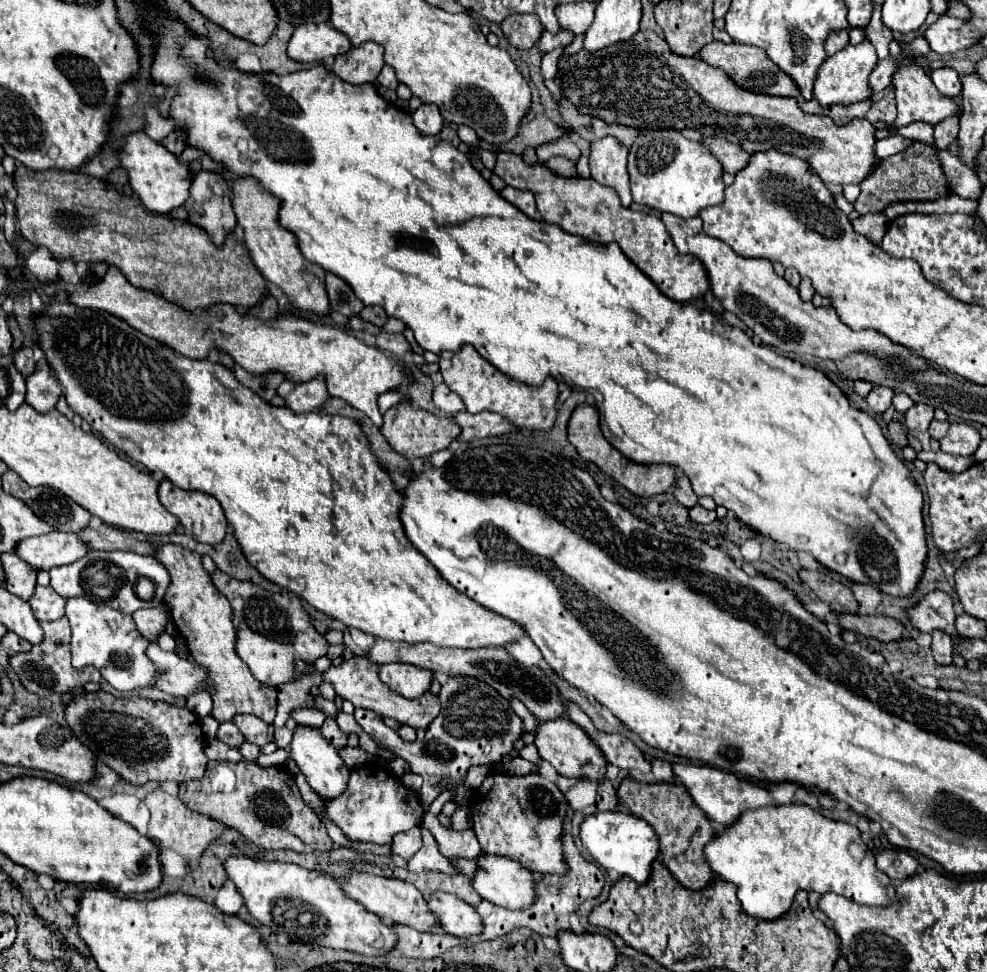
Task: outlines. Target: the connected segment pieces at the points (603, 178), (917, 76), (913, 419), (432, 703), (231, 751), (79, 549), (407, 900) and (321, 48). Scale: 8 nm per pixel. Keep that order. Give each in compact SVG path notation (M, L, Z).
M607 136L605 140L593 142L589 166L591 178L595 178L603 186L613 188L621 198L621 204L629 206L633 202L627 174L627 152L625 148L621 148L621 144L617 144L617 140Z
M901 58L897 60L897 70L893 72L891 76L891 86L895 90L895 100L897 100L897 120L894 122L894 126L905 126L905 124L911 124L911 122L929 122L929 124L937 124L953 114L957 114L961 108L957 106L957 102L953 102L951 98L943 96L937 92L935 84L929 80L929 74L915 64L915 60L911 58Z
M913 404L909 412L905 412L905 426L909 432L913 430L925 432L931 420L933 420L933 408L927 404Z
M353 656L349 658L347 662L343 662L341 666L331 666L327 672L317 672L317 668L309 662L303 662L303 660L297 660L295 662L295 672L297 672L297 678L305 678L305 676L313 676L313 674L319 674L323 682L329 682L333 684L335 688L335 694L341 696L343 700L349 700L355 708L365 708L365 710L373 710L377 716L381 718L393 718L397 720L399 724L407 724L411 728L427 728L427 724L433 720L433 716L437 716L439 712L439 698L435 694L431 694L429 690L425 692L425 696L419 696L419 698L403 698L403 696L397 696L395 692L391 692L385 684L381 684L379 676L377 676L377 664L369 664L369 660L361 658L361 656Z
M217 740L207 742L205 754L207 754L207 758L211 758L211 760L229 760L229 762L243 760L241 754L239 754L235 748L229 748L229 746L225 746L225 744L217 742Z
M49 532L33 538L25 538L15 546L15 554L35 570L51 570L53 566L71 564L85 556L85 544L81 544L75 532Z
M351 872L343 882L341 882L341 890L345 892L345 896L349 896L351 900L359 902L365 910L377 914L379 918L387 920L387 922L397 922L397 924L405 924L411 926L415 930L431 930L431 926L437 924L435 916L429 912L423 894L407 882L401 882L397 878L381 878L375 874L367 874L367 872Z
M301 24L289 40L287 56L295 62L319 62L327 56L343 54L351 48L349 38L331 24Z

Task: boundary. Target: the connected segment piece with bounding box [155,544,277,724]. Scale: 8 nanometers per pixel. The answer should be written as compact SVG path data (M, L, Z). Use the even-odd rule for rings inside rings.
M163 544L155 550L155 558L171 574L171 584L165 592L163 602L171 610L171 618L179 634L187 640L189 654L203 666L213 680L213 718L219 722L229 722L235 714L255 714L257 718L273 724L277 690L259 682L249 666L235 652L235 628L231 622L231 606L217 590L213 590L211 574L203 568L201 556L185 550L177 544Z

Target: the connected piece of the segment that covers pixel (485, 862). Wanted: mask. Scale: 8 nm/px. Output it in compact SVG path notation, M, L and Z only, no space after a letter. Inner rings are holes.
M479 854L471 886L483 900L511 910L533 902L533 874L505 856Z

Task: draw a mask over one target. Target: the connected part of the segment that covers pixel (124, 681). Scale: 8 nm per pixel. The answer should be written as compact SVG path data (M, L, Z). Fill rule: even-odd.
M85 598L67 600L65 616L71 624L71 654L73 668L95 666L101 676L117 690L133 690L141 686L153 686L157 668L147 660L145 638L137 632L129 614L117 612L107 604L95 604Z

